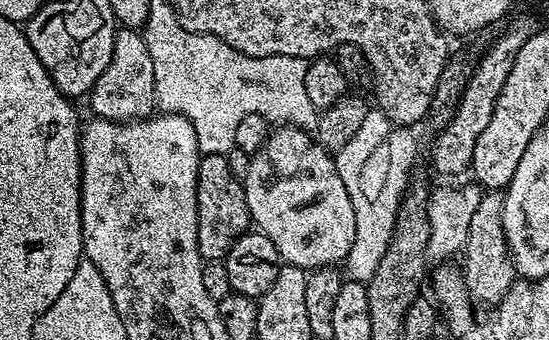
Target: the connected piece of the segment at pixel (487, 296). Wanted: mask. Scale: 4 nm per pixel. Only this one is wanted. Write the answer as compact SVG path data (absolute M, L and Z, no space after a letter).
M487 192L480 197L477 212L473 212L473 220L469 224L469 236L465 247L467 259L461 262L461 269L467 279L467 291L476 303L484 302L487 308L498 306L517 278L502 224L503 197L504 195L499 192Z

